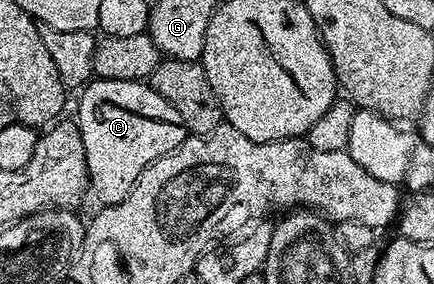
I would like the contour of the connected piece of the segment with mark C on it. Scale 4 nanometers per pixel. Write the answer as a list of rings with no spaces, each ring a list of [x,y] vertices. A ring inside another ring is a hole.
[[[98,80],[89,81],[80,89],[81,101],[77,104],[75,123],[83,138],[83,150],[87,158],[89,171],[89,188],[101,199],[102,205],[118,204],[131,194],[139,174],[151,166],[159,158],[163,158],[171,150],[175,150],[185,140],[187,135],[183,118],[179,118],[179,110],[167,102],[149,87],[148,83],[140,80]]]

